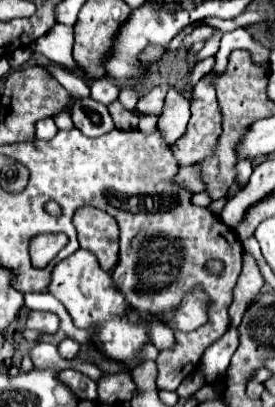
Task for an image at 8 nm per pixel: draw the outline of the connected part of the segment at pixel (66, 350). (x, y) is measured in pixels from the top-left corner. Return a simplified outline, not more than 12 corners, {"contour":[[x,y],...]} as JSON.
{"contour":[[65,339],[59,345],[63,359],[73,359],[79,351],[79,343]]}

